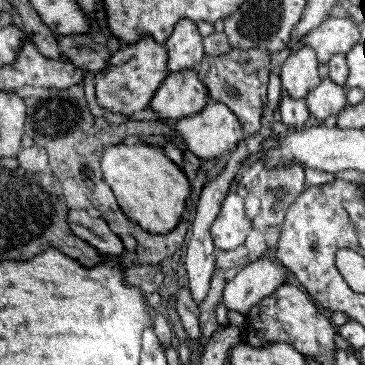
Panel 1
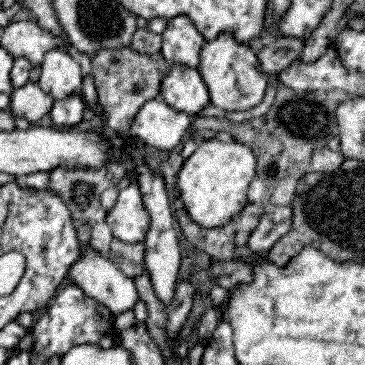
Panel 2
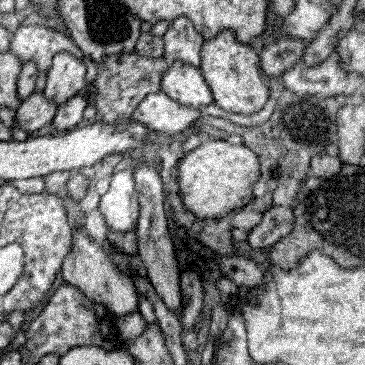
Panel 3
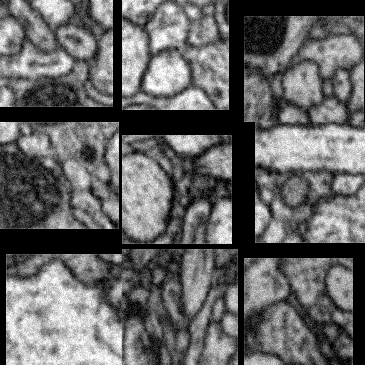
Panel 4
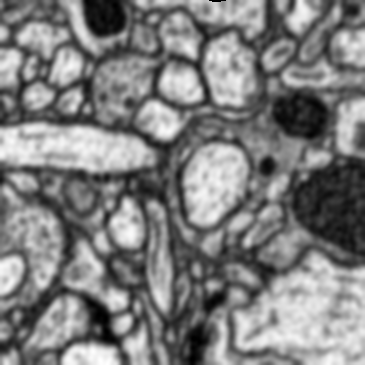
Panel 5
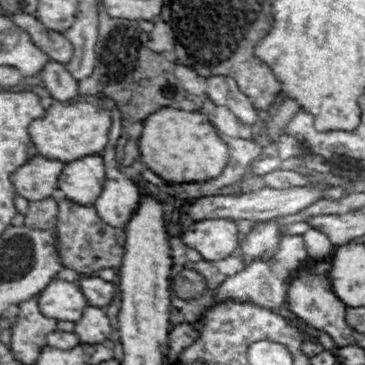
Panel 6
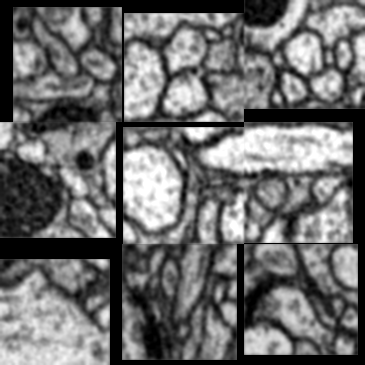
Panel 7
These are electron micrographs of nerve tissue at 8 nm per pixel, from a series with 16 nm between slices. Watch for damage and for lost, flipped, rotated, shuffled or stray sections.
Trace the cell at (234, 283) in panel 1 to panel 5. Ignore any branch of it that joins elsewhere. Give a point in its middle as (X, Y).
(87, 275)

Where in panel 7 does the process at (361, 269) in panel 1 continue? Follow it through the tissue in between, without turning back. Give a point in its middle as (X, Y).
(352, 267)

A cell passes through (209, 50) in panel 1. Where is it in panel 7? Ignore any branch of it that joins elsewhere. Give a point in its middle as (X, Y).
(222, 56)

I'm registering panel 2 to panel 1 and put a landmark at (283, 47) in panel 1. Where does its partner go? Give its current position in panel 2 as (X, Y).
(76, 48)

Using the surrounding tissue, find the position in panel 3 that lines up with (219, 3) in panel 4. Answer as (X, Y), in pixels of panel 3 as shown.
(135, 21)

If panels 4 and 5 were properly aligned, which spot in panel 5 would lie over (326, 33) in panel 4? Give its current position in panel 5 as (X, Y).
(50, 18)

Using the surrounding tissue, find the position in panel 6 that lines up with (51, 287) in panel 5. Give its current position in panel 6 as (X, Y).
(281, 314)

